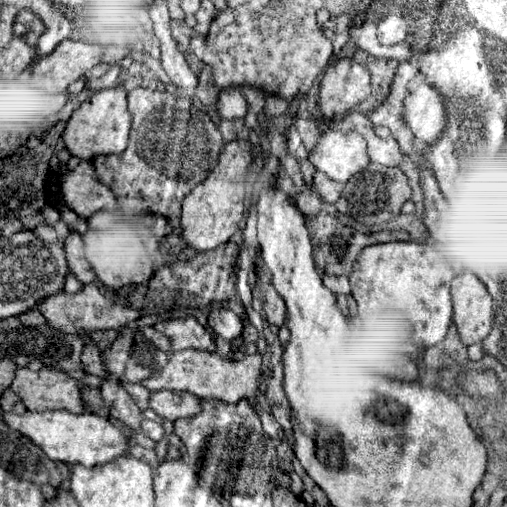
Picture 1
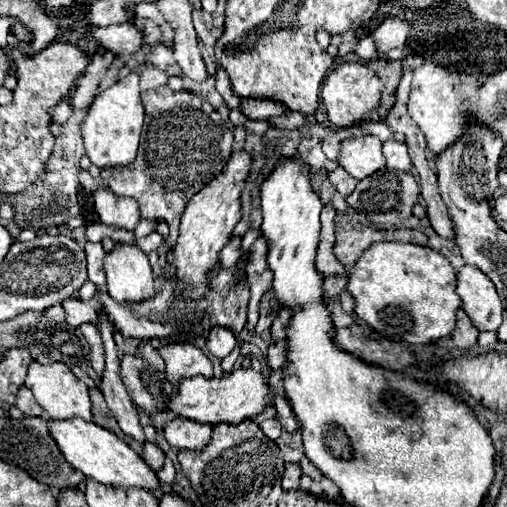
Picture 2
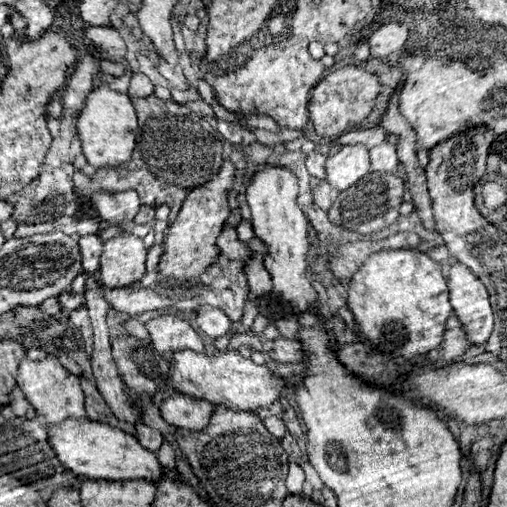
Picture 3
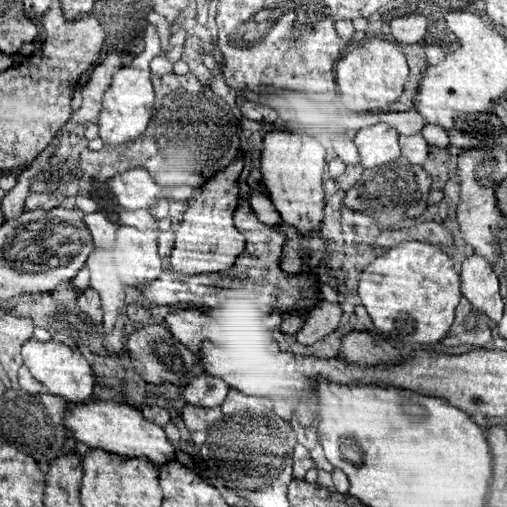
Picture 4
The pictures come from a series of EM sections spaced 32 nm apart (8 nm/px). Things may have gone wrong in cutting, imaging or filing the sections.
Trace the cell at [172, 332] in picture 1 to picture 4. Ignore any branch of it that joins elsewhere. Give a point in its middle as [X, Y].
[191, 326]

